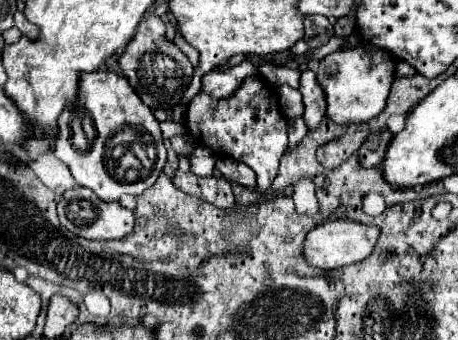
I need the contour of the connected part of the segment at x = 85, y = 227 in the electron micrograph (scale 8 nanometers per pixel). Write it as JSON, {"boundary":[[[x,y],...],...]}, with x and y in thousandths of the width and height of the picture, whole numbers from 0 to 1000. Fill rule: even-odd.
{"boundary":[[[159,553],[146,559],[133,582],[133,594],[124,600],[129,618],[129,647],[133,659],[190,706],[260,706],[273,700],[277,688],[290,682],[295,665],[295,624],[269,612],[260,594],[229,594],[212,576],[203,576],[203,565],[194,565],[190,553]]]}

